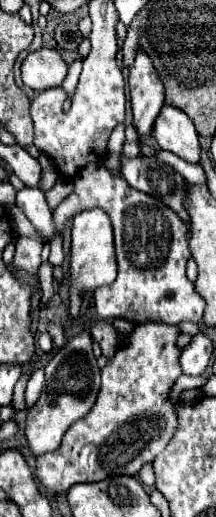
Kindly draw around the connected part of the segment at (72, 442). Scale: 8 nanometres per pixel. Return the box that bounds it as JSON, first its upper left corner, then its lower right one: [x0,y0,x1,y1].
[36,325,182,495]

